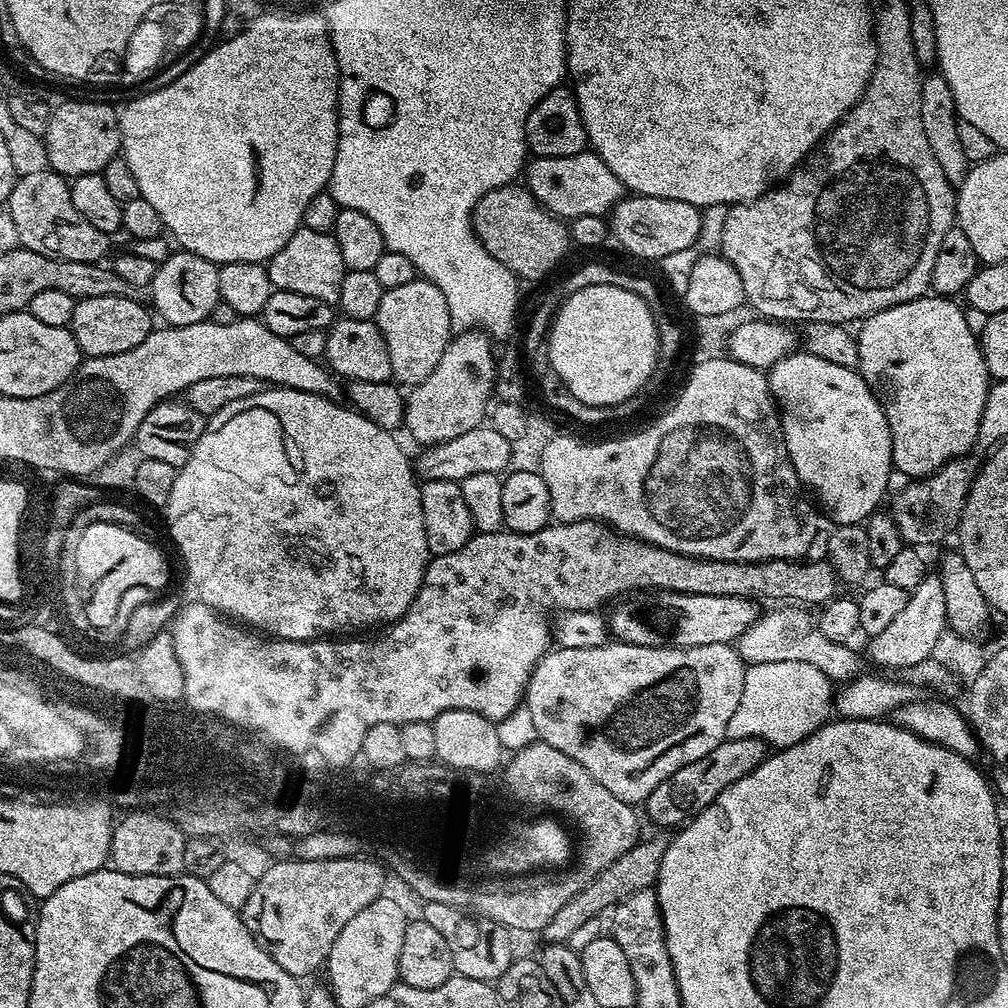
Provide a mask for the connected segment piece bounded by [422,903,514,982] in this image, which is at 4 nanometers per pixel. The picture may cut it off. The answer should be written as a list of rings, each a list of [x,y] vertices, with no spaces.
[[[425,903],[423,905],[422,919],[430,922],[442,938],[446,938],[446,946],[450,946],[453,969],[459,975],[475,980],[487,980],[489,982],[499,981],[500,975],[512,964],[514,953],[512,953],[513,933],[497,920],[485,918],[475,920],[467,911],[452,908],[450,905]]]

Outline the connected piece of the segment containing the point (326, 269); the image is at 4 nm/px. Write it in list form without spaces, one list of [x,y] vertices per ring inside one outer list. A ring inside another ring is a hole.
[[[302,226],[290,238],[290,242],[286,242],[286,246],[282,246],[282,250],[278,250],[278,254],[267,261],[266,267],[273,289],[310,294],[310,298],[318,298],[333,306],[339,305],[342,278],[346,269],[335,235]]]

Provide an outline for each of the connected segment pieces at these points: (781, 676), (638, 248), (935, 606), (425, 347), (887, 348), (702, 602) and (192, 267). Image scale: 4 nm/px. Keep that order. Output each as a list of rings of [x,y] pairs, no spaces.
[[[762,662],[744,669],[742,702],[730,718],[727,739],[758,738],[773,749],[789,748],[827,724],[834,712],[834,684],[809,662]]]
[[[625,195],[610,213],[610,232],[632,256],[640,260],[662,262],[678,250],[692,250],[700,236],[701,209],[690,202],[678,202],[653,196]]]
[[[929,574],[925,580],[918,582],[918,586],[913,588],[908,594],[906,610],[901,610],[898,615],[890,621],[890,626],[882,630],[882,634],[871,637],[868,643],[868,656],[880,668],[899,668],[905,670],[923,660],[931,657],[934,646],[937,645],[939,636],[948,628],[948,619],[946,618],[946,597],[943,595],[942,582],[939,575]]]
[[[423,278],[406,282],[406,286],[386,288],[382,302],[378,302],[375,321],[386,342],[386,350],[390,350],[392,380],[400,386],[415,386],[430,378],[454,336],[450,326],[450,306],[446,306],[442,290]]]
[[[925,294],[917,300],[902,302],[898,306],[890,306],[886,310],[876,312],[872,316],[864,317],[859,325],[860,332],[855,333],[856,345],[858,346],[858,371],[864,377],[864,381],[872,387],[872,393],[876,395],[876,401],[882,406],[886,414],[886,422],[890,426],[890,438],[892,439],[892,463],[895,471],[900,472],[904,478],[923,478],[937,472],[948,460],[956,460],[960,456],[969,455],[972,447],[977,447],[980,438],[980,423],[982,422],[982,410],[986,406],[986,398],[990,387],[988,367],[984,361],[984,355],[980,349],[980,341],[977,333],[972,332],[968,320],[964,317],[965,309],[956,305],[955,299],[935,294]]]
[[[663,590],[641,591],[629,595],[615,605],[607,617],[608,631],[619,643],[651,648],[693,648],[715,644],[735,645],[761,615],[755,599],[747,596],[715,596],[686,594]]]
[[[173,251],[161,264],[157,264],[156,273],[152,279],[150,295],[152,295],[153,305],[151,304],[151,307],[155,315],[159,319],[161,316],[164,319],[161,321],[165,325],[174,328],[190,326],[209,319],[217,305],[221,303],[218,290],[219,273],[219,267],[211,260],[202,258],[193,252]]]

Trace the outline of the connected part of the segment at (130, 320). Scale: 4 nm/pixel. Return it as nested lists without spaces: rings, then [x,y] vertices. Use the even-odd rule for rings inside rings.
[[[107,296],[76,301],[70,331],[78,342],[81,353],[88,358],[122,354],[126,350],[134,350],[138,342],[145,340],[154,330],[154,316],[138,301],[139,299],[130,296]]]

